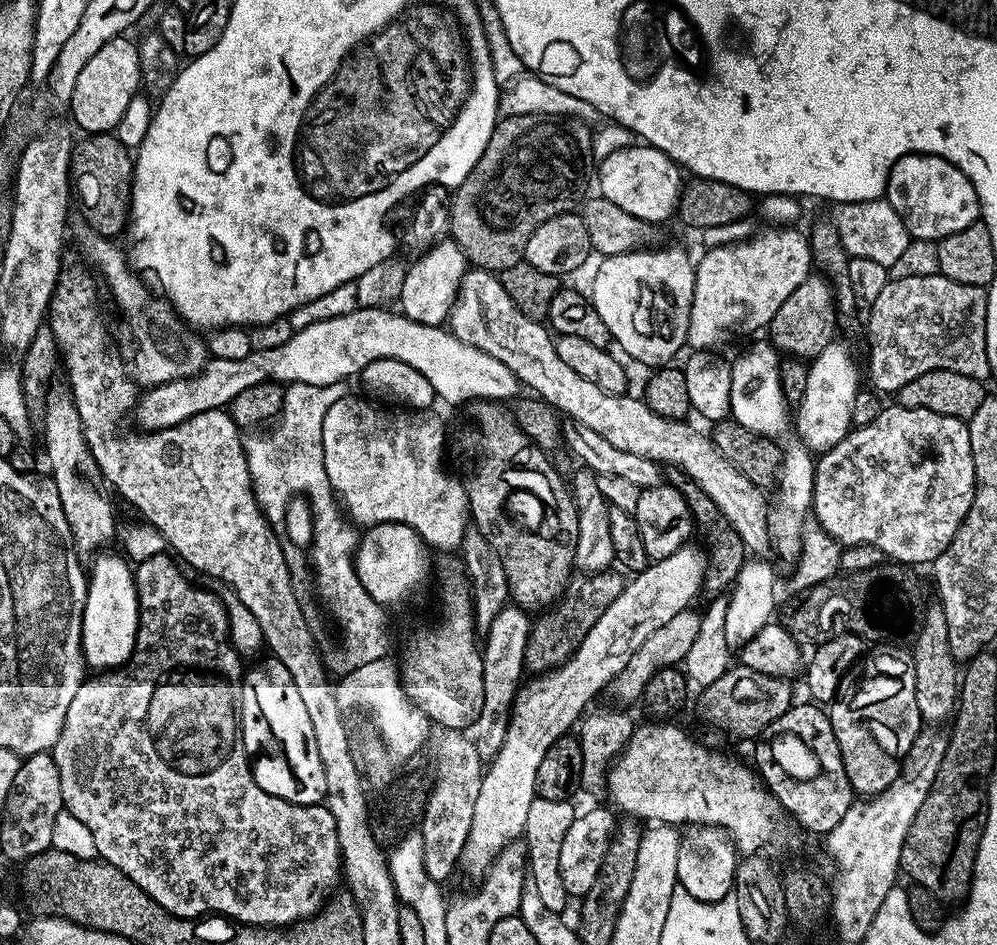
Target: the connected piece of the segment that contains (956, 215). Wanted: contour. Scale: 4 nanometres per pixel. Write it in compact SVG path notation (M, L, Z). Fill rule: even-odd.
M913 152L894 162L888 175L886 199L894 206L898 218L902 218L909 237L918 240L939 242L981 219L980 199L970 178L946 158L923 156L921 152Z

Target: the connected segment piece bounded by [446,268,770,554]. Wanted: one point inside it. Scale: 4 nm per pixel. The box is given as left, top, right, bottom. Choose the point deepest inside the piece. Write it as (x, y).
(483, 315)

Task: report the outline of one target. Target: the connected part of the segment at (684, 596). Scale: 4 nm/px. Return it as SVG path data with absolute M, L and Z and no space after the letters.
M687 544L670 554L669 558L653 561L643 571L633 575L625 588L602 612L598 622L590 628L590 633L582 640L575 653L566 663L552 669L548 673L539 673L519 689L508 719L508 729L501 749L485 767L482 786L478 790L478 802L474 802L474 818L470 818L470 834L466 838L466 846L460 855L459 867L465 868L475 878L483 877L484 873L498 858L498 854L508 844L519 841L524 835L526 813L530 811L530 802L536 800L535 778L542 758L554 742L569 735L577 727L578 721L585 715L588 703L609 687L616 676L625 668L626 663L634 656L634 652L642 646L654 630L660 629L670 622L674 615L685 611L689 604L701 591L704 582L707 555L705 551Z

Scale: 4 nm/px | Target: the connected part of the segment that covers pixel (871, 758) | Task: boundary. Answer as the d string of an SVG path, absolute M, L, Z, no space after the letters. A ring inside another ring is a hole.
M907 647L880 648L870 656L863 661L864 676L858 677L853 684L845 683L827 709L834 726L834 738L838 738L838 750L846 766L846 778L853 793L864 798L884 792L900 777L906 754L922 730L922 721L915 701L914 662L911 651Z

